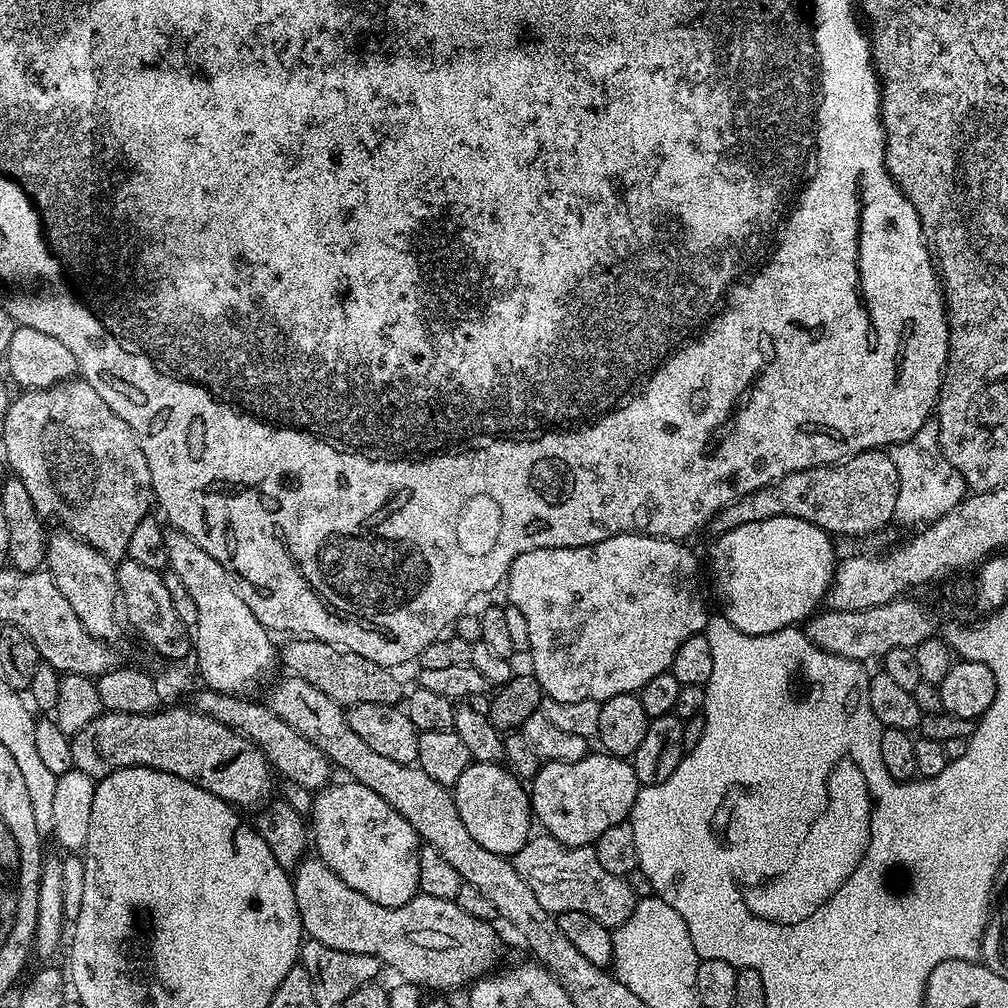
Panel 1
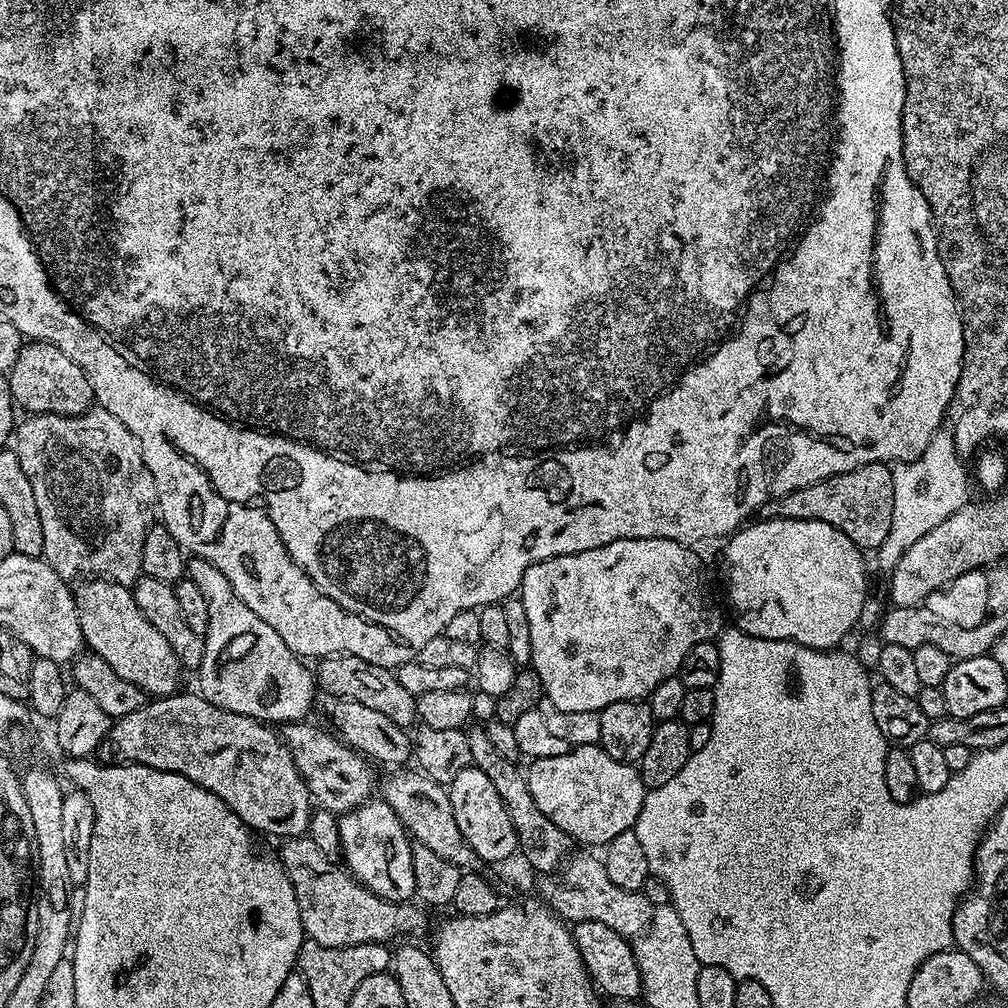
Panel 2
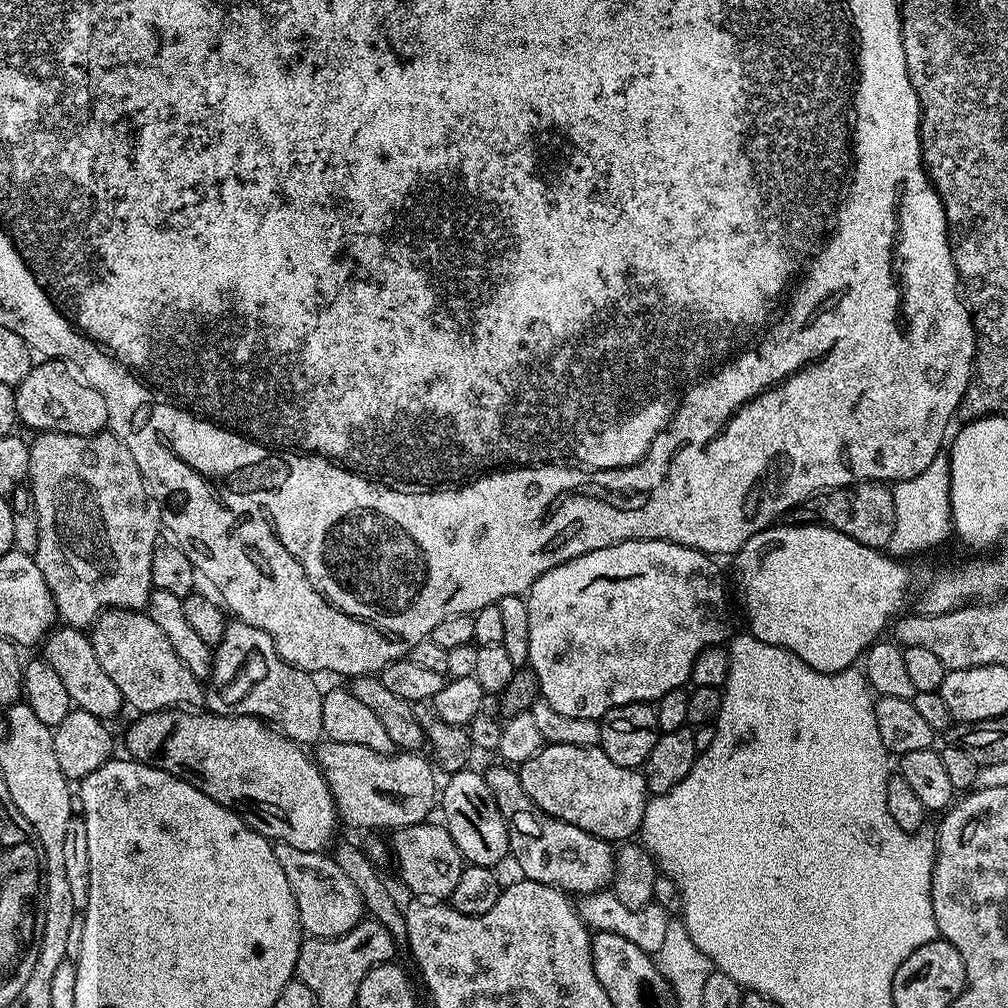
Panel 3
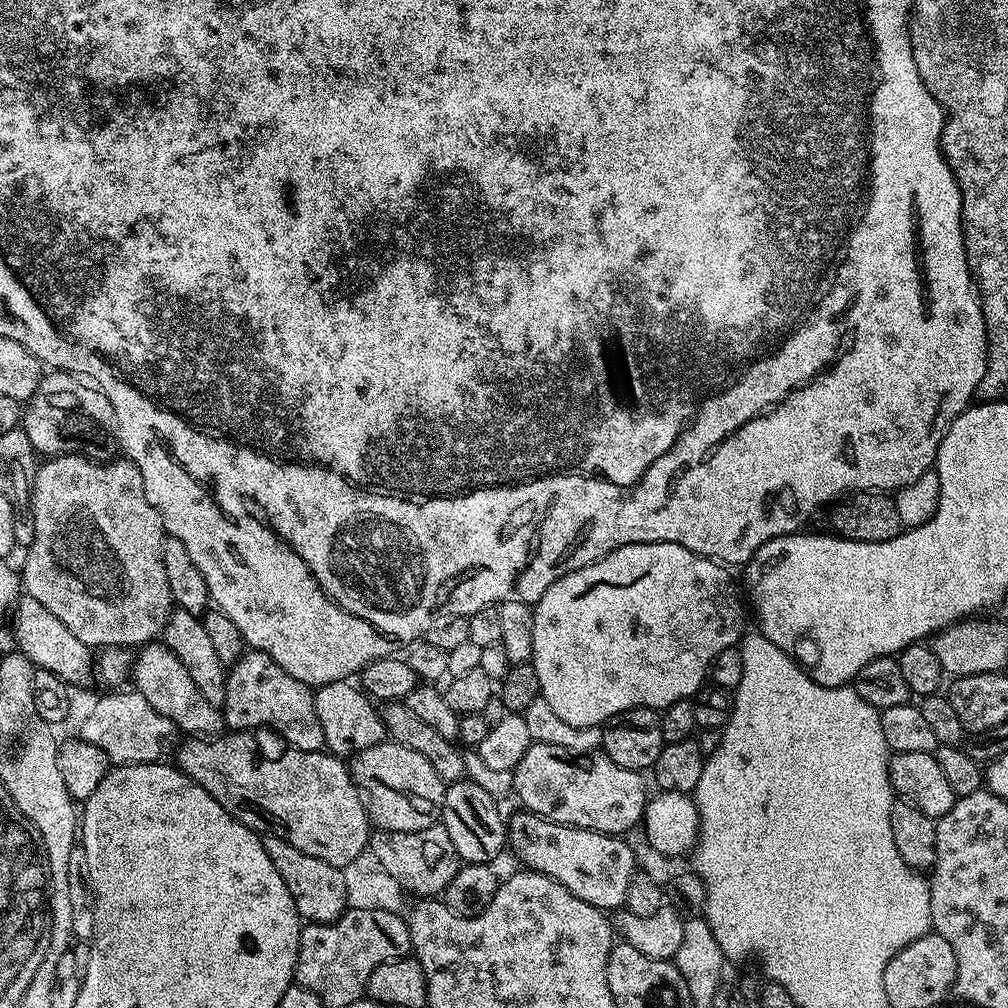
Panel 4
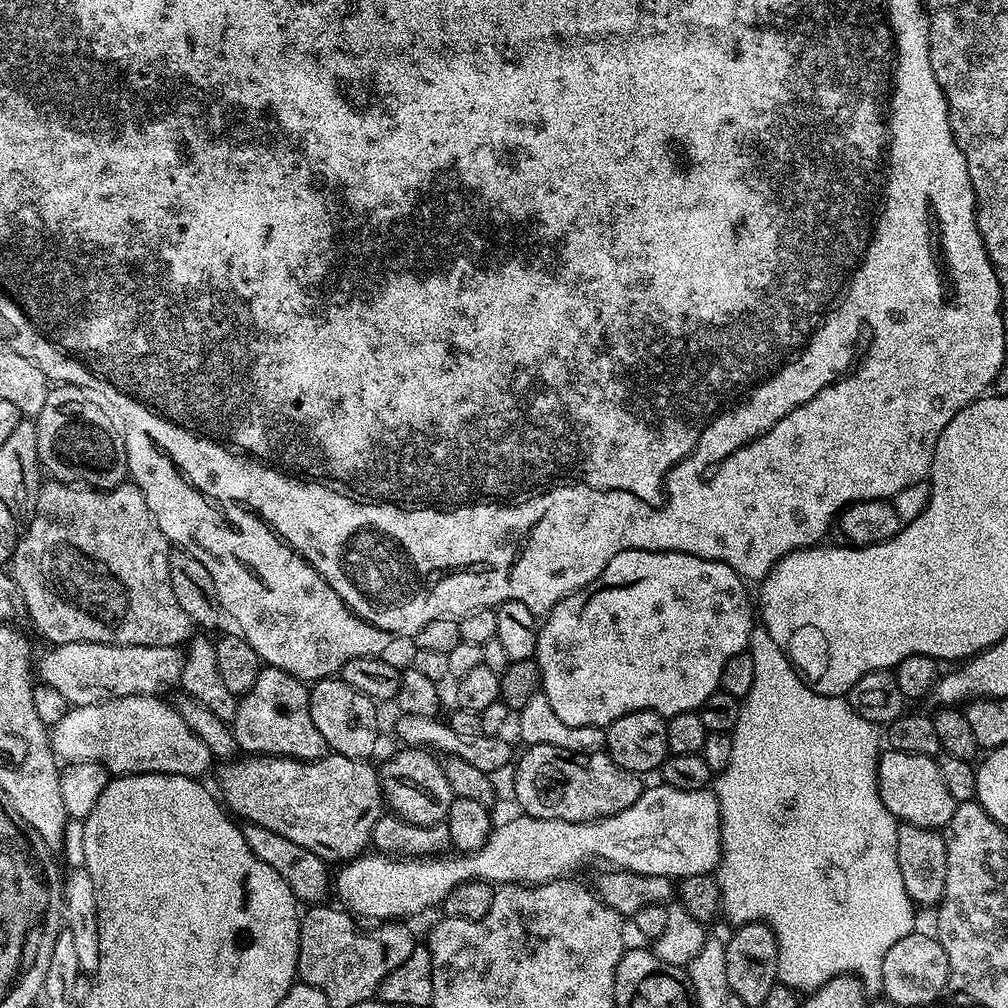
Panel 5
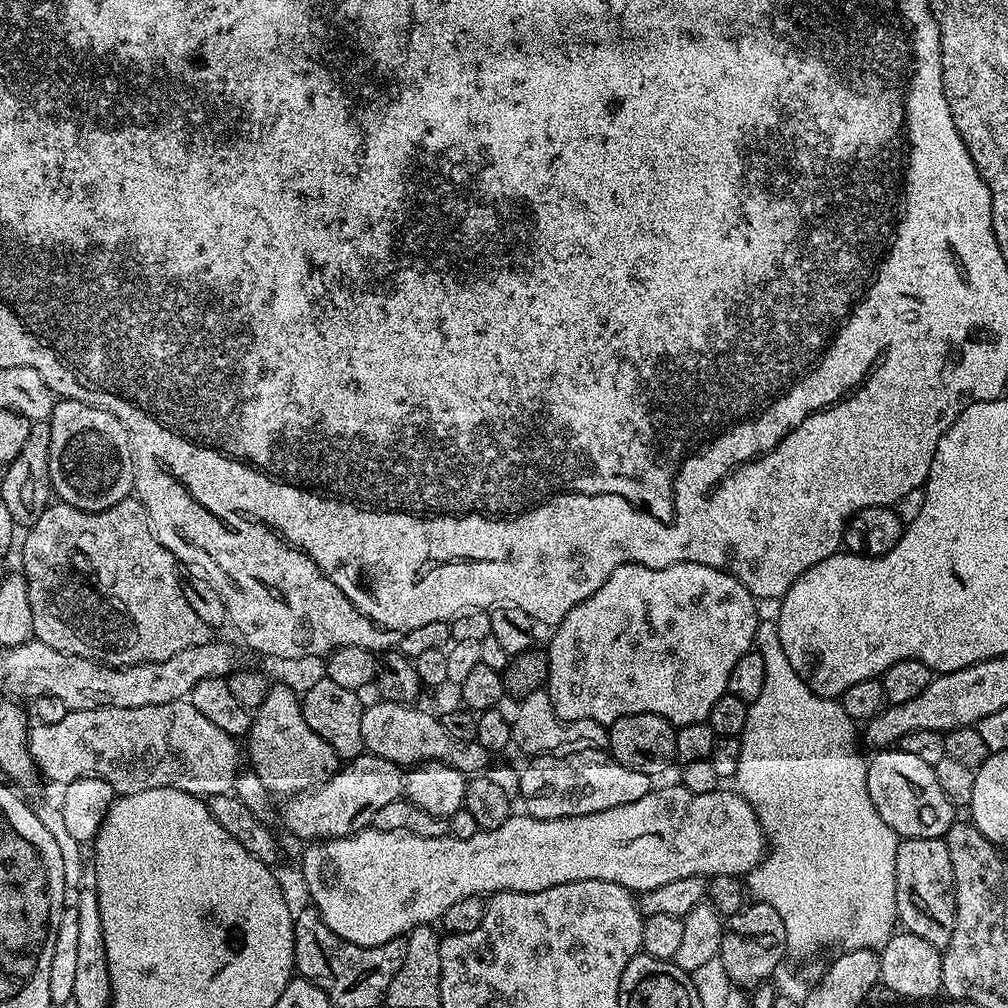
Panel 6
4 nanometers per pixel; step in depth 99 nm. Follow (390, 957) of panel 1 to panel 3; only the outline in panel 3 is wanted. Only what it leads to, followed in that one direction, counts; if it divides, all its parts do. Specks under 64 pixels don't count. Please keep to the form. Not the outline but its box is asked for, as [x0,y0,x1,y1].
[272,842,366,940]

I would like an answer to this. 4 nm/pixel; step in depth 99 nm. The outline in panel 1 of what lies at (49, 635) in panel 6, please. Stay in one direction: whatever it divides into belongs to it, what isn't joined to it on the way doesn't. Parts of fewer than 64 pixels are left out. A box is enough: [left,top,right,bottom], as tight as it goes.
[2,378,153,562]

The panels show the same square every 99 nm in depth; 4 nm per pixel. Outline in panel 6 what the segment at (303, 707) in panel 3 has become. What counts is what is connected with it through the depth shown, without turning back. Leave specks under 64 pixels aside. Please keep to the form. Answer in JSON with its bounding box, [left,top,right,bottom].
[246,683,342,798]

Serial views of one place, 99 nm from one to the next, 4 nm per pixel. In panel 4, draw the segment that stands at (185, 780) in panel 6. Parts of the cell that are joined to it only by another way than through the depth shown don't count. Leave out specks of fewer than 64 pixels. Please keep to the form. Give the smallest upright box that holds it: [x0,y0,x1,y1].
[79,690,174,765]

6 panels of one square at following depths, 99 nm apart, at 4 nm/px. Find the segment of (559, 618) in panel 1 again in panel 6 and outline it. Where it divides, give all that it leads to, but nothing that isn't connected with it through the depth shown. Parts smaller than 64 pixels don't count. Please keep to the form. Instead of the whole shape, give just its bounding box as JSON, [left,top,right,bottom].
[546,562,762,726]

